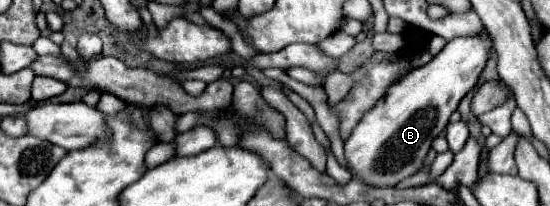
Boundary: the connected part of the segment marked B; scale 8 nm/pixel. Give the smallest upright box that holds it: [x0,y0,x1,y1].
[345,29,493,187]

